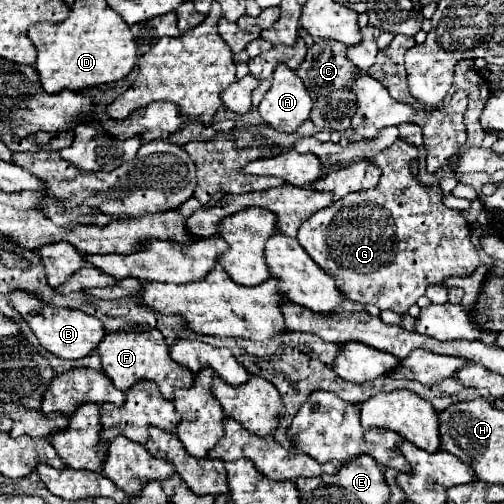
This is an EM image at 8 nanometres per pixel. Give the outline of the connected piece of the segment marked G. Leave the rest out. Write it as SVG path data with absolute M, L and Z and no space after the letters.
M396 140L392 146L380 154L368 158L368 162L378 162L382 176L376 188L366 192L354 192L334 202L332 206L316 212L298 230L300 246L310 254L310 258L332 274L336 288L346 294L348 300L360 304L376 304L380 310L392 310L404 314L424 290L432 284L442 284L450 276L470 276L480 266L480 256L470 240L468 222L458 210L450 210L442 204L440 186L424 186L410 172L410 160L418 156L418 148Z

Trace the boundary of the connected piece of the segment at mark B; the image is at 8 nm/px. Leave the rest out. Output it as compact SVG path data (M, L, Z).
M14 292L12 294L12 306L22 314L22 318L34 330L40 344L48 352L52 352L54 356L64 358L64 360L78 360L78 358L88 356L100 344L100 340L106 334L106 328L98 318L84 314L84 312L78 312L78 310L56 308L56 306L44 304L42 300L38 300L26 292Z

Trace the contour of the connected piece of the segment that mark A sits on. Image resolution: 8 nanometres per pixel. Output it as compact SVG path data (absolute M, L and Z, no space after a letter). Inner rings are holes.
M280 64L274 72L272 88L258 106L260 118L278 132L296 132L296 128L308 120L310 110L312 98L302 80Z

